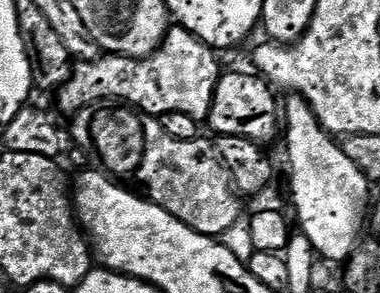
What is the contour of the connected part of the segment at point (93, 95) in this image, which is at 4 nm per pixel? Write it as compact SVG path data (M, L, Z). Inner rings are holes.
M170 26L160 47L145 59L128 59L125 55L105 53L99 59L78 62L68 81L55 92L57 107L66 117L72 117L82 111L84 107L92 107L102 101L124 101L136 108L138 112L154 117L160 117L167 113L187 113L187 117L192 119L208 120L217 82L223 74L223 66L221 67L221 63L213 51L216 50L210 44L196 39L186 27Z

